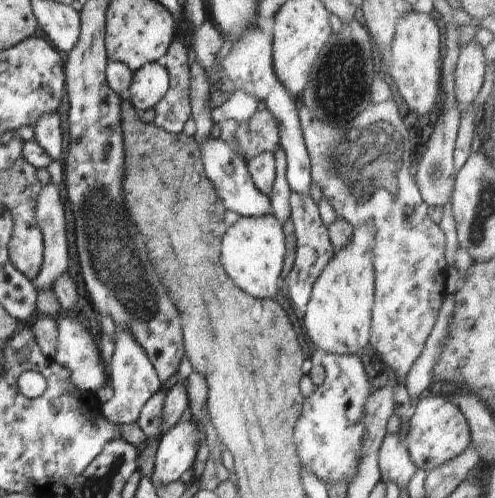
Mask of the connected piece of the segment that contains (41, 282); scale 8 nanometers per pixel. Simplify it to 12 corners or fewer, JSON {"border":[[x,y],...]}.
{"border":[[59,186],[41,188],[35,208],[43,263],[33,281],[48,291],[68,268]]}

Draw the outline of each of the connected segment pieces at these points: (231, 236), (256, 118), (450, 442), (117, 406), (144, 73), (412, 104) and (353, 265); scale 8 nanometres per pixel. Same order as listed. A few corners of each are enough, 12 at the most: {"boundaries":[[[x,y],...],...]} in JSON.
{"boundaries":[[[274,215],[239,217],[221,263],[240,290],[274,299],[285,234]],[[268,109],[240,121],[228,146],[249,161],[279,146]],[[448,398],[415,404],[404,444],[429,473],[470,445],[466,417]],[[125,328],[116,340],[108,378],[114,394],[106,419],[137,422],[163,382]],[[162,62],[146,63],[127,95],[141,114],[170,88]],[[429,14],[397,20],[387,77],[418,116],[441,100],[442,36]],[[356,226],[312,285],[303,321],[321,352],[369,344],[374,232]]]}

